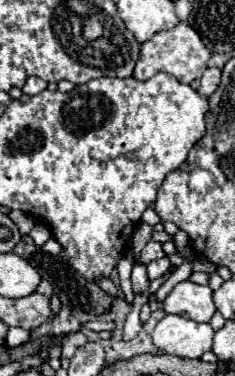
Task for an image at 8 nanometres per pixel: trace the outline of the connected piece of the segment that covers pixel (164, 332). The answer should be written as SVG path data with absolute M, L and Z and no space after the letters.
M165 314L165 318L153 330L153 344L159 352L179 358L201 358L211 350L213 328L199 324L177 314Z

